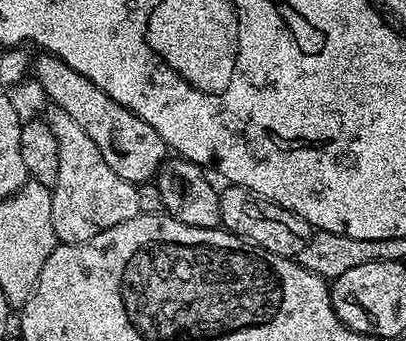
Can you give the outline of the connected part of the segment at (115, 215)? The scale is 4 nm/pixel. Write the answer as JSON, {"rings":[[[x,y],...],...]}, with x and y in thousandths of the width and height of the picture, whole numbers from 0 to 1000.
{"rings":[[[135,317],[121,326],[113,355],[143,411],[143,528],[126,548],[128,654],[140,701],[158,716],[209,710],[345,625],[335,545],[273,499],[271,481],[251,469],[241,422],[232,422],[163,328]]]}

